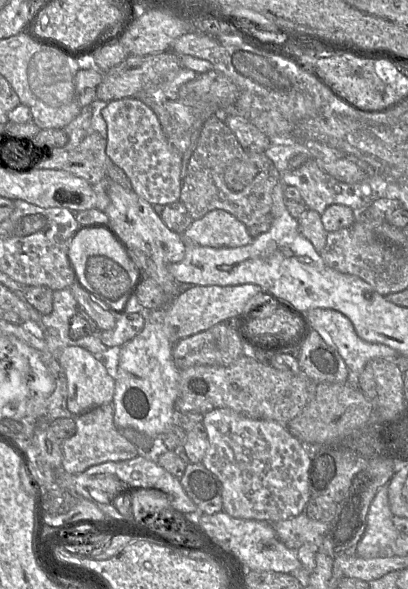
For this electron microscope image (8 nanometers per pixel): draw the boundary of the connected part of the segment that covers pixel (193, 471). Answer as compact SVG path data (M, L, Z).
M202 462L188 463L180 482L202 513L211 515L223 510L222 484Z

